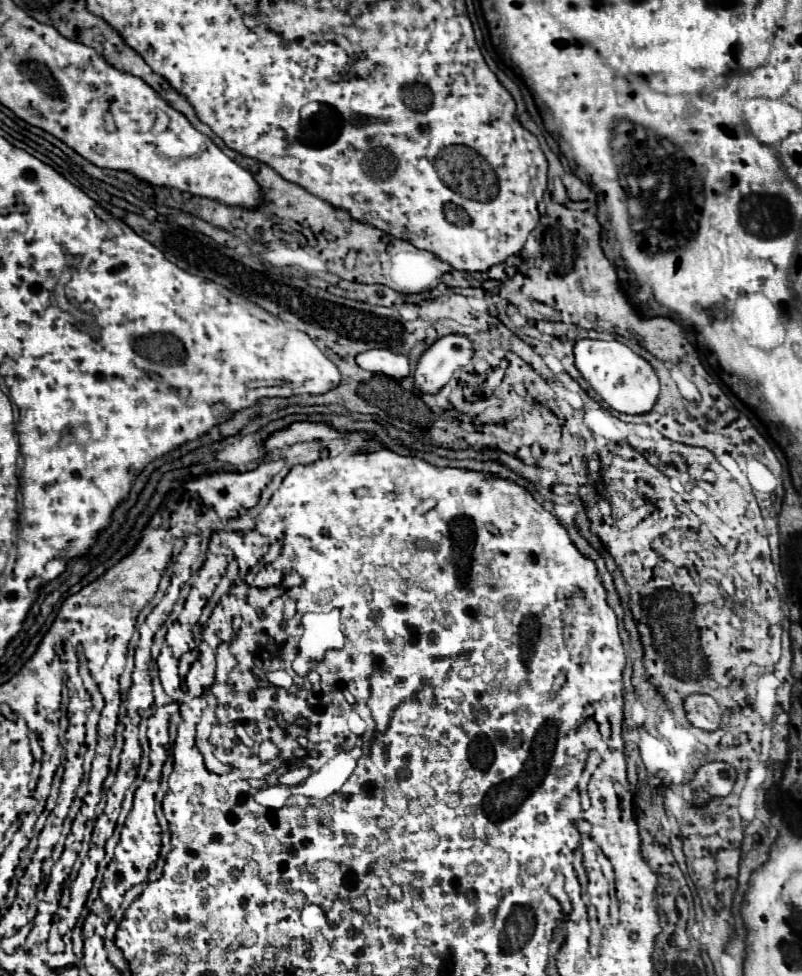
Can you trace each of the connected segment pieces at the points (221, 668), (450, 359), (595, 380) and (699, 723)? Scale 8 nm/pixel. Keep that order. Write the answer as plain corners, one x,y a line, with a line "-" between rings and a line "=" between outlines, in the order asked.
221,643
217,648
216,656
216,683
226,683
228,680
228,674
236,665
234,657
227,657
229,653
229,645
227,643
=
451,333
437,339
421,357
415,369
415,387
423,393
437,393
451,375
473,359
473,341
465,335
=
581,339
575,343
575,367
583,379
607,401
607,405
619,413
647,413
659,397
659,379
649,361
631,351
619,341
593,341
=
691,695
685,699
687,719
703,731
715,731
721,723
721,709
709,695

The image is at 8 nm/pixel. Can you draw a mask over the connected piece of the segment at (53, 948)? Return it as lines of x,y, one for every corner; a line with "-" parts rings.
56,925
53,926
53,938
48,939
48,950
51,953
60,953
64,950
65,944

